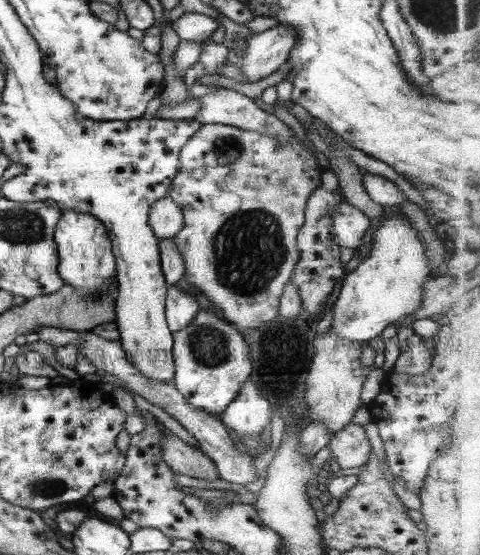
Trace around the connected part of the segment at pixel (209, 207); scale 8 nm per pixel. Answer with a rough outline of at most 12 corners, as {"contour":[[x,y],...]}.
{"contour":[[201,125],[168,196],[185,277],[237,328],[279,316],[320,165]]}

